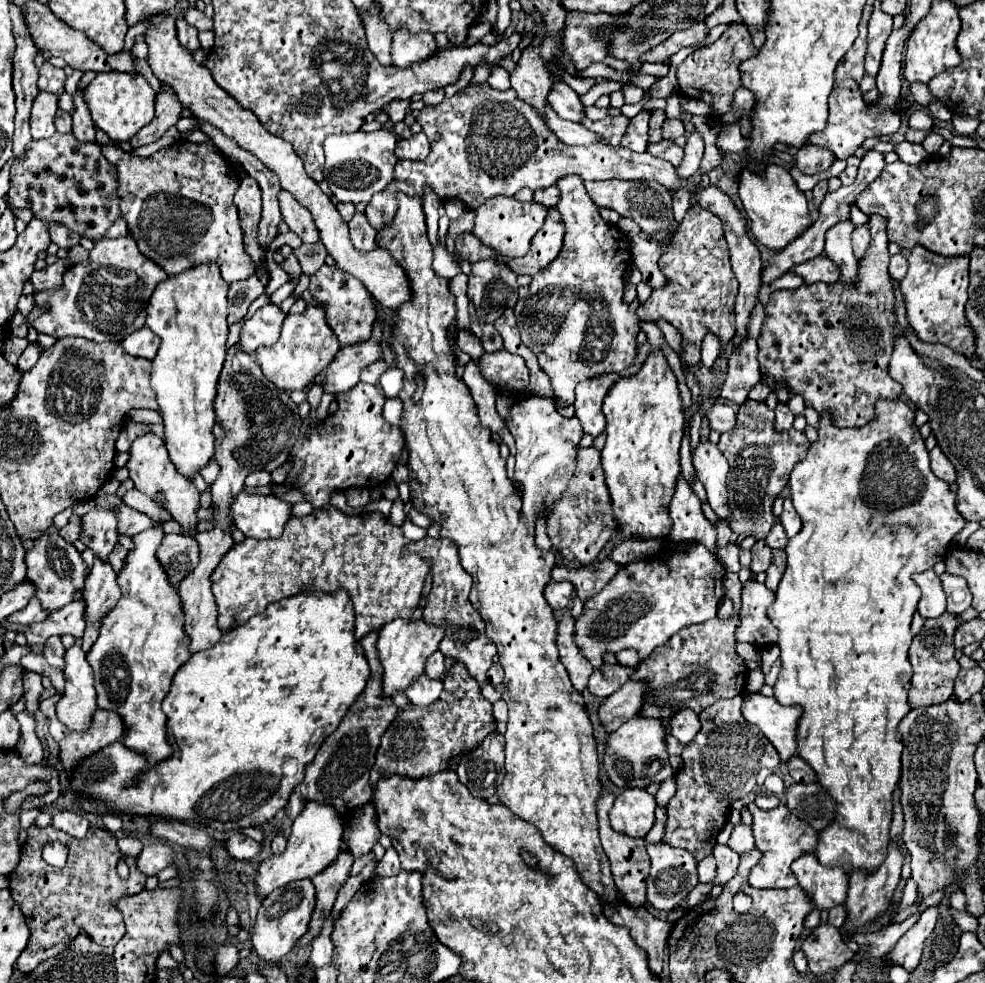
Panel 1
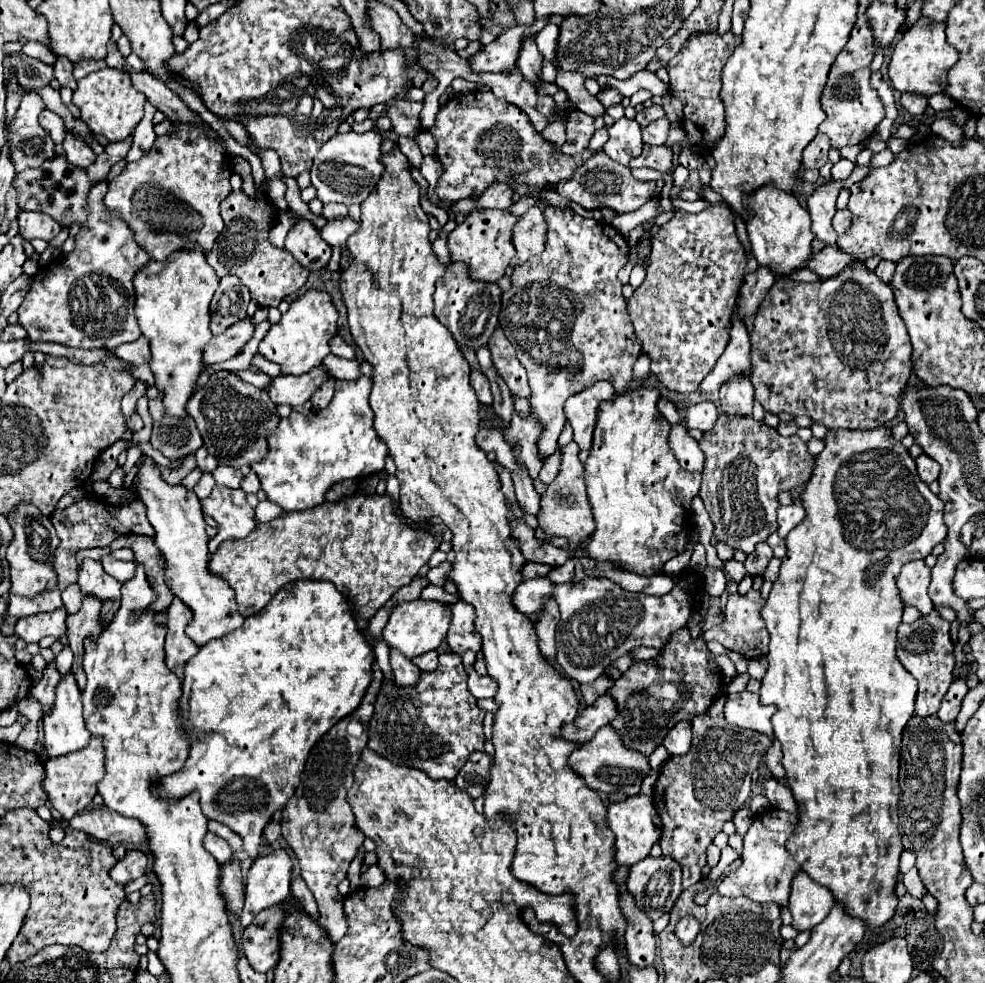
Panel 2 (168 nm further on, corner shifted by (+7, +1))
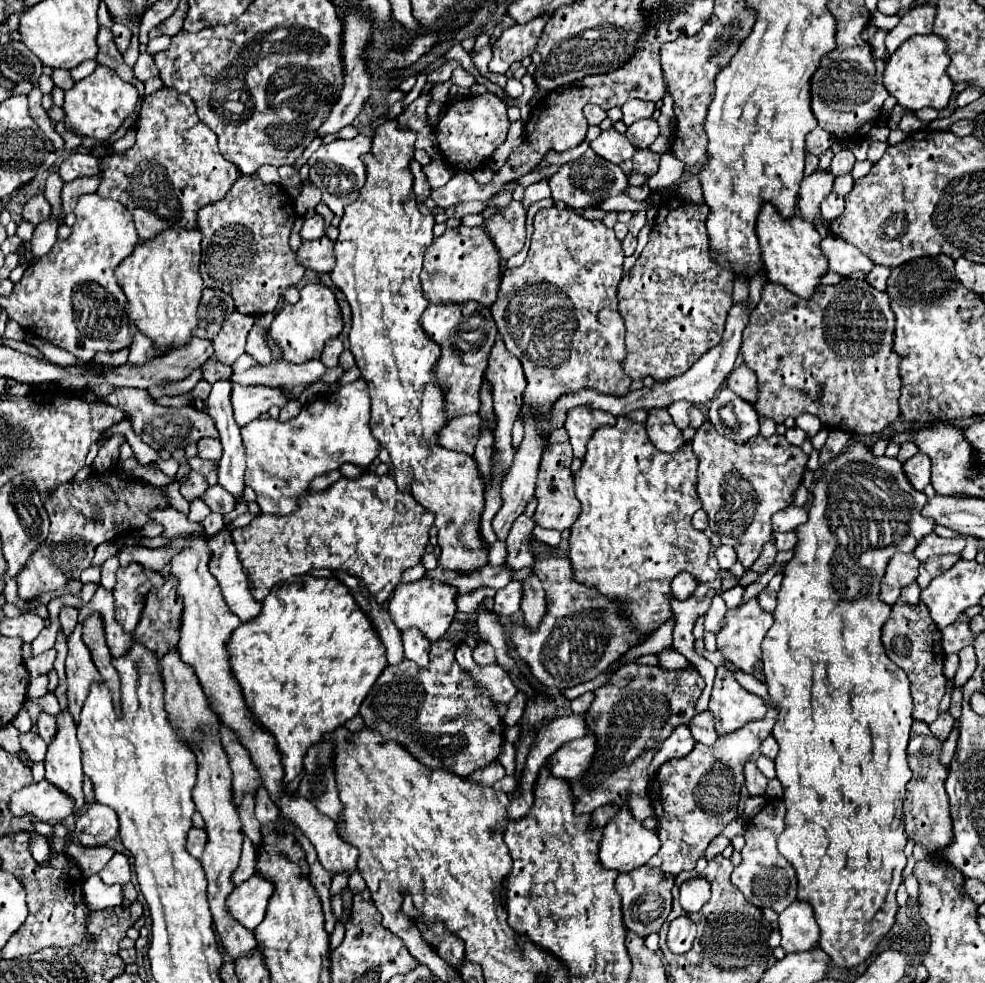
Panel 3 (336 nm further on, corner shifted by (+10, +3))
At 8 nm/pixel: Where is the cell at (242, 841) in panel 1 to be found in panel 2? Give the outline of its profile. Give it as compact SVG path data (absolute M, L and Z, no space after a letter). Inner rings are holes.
M208 833L206 837L204 837L204 849L222 865L222 863L226 863L230 857L232 857L232 849L230 849L230 845L224 841L224 839L220 839L220 837L216 837L214 833Z

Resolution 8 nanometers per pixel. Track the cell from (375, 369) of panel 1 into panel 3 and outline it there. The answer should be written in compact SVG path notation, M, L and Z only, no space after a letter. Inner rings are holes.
M243 353L243 357L239 357L231 367L235 371L231 383L271 387L311 385L327 373L327 367L319 359L307 361L303 365L289 365L285 361L271 361L269 365L261 365L247 353Z

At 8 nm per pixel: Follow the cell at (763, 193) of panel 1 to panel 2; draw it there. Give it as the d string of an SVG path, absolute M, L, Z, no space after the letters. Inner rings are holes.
M766 185L744 197L744 203L746 209L756 213L746 223L746 229L752 243L752 255L756 257L758 265L768 267L776 275L790 275L804 269L806 261L812 259L814 233L810 231L810 215L800 207L798 199L794 195L780 193L774 185Z

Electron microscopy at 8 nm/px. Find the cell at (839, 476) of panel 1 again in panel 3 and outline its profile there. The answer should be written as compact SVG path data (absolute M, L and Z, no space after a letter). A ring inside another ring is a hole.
M853 441L847 445L843 459L833 459L827 467L823 467L823 475L815 481L813 485L813 503L809 509L809 521L799 525L795 529L797 543L793 547L795 555L793 559L783 567L783 583L781 591L777 595L777 607L775 607L775 623L767 631L767 637L763 639L763 665L765 665L765 683L769 689L769 703L773 709L777 709L779 717L773 727L773 737L779 743L779 755L775 759L777 765L777 779L783 785L783 801L787 807L785 815L785 831L779 835L777 845L779 853L795 867L797 871L797 881L799 881L799 891L797 899L809 901L815 911L815 919L821 927L821 937L819 945L821 949L831 957L833 965L839 967L853 967L865 961L871 951L877 947L881 937L891 929L895 923L895 913L897 913L897 901L895 893L897 887L903 883L901 873L903 867L907 865L907 857L903 855L903 847L907 843L907 837L903 833L901 825L901 807L905 801L905 785L911 779L911 769L907 767L907 741L909 741L909 731L913 723L913 699L909 691L909 677L899 669L885 653L883 643L881 643L881 631L891 615L891 607L887 603L879 601L879 589L883 581L883 571L887 569L887 561L895 553L913 553L919 541L933 533L935 521L931 517L923 517L923 505L927 505L929 497L917 489L913 489L911 481L907 481L907 475L903 473L903 463L899 459L891 459L887 455L873 455L871 447L867 447L861 441Z

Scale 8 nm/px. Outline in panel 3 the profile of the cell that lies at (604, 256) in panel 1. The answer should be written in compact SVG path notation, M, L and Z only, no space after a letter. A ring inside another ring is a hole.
M549 207L539 209L533 219L533 237L525 263L515 269L505 269L503 273L497 301L491 305L491 315L509 353L513 353L523 365L527 387L521 409L521 417L525 417L525 437L515 453L509 473L503 479L503 507L493 519L493 529L501 541L507 539L513 521L525 511L529 499L535 495L543 449L549 441L549 433L541 433L539 429L539 419L551 413L551 405L555 405L559 397L579 389L599 389L599 393L611 393L619 397L627 395L631 389L631 379L623 373L623 357L627 353L625 325L617 309L617 285L623 277L623 257L621 241L615 237L613 229L605 227L601 221L595 225L595 221L589 221L567 209Z

